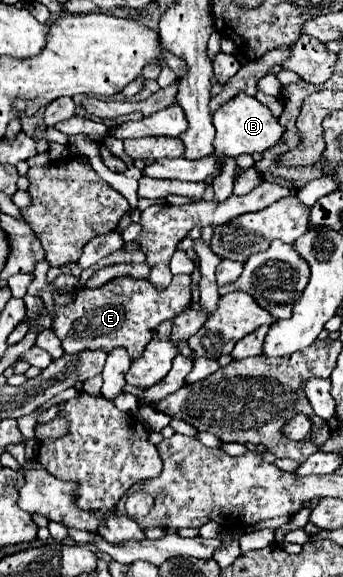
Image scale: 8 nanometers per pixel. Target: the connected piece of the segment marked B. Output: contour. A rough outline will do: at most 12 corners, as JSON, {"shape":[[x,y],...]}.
{"shape":[[237,94],[213,114],[218,171],[225,158],[265,152],[285,128],[257,98]]}

